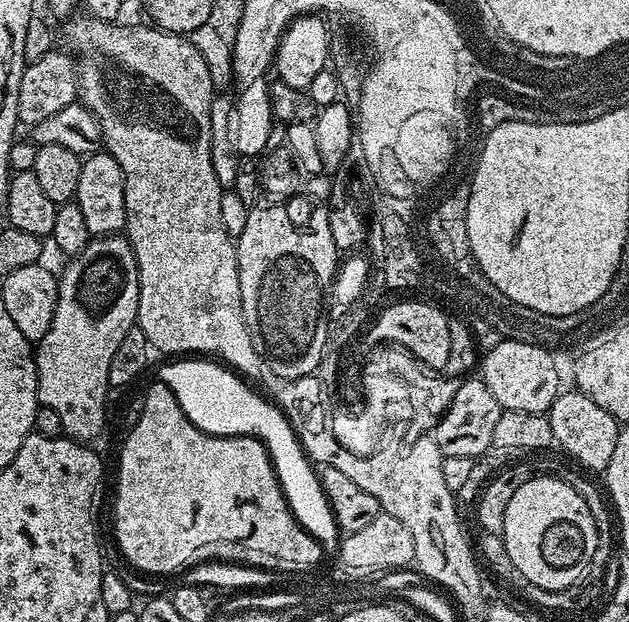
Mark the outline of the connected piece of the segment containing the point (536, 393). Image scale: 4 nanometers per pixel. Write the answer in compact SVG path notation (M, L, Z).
M504 344L503 348L490 348L483 353L482 379L484 385L494 394L494 398L505 412L522 410L526 414L544 414L552 407L552 394L556 393L556 372L552 372L552 360L544 356L544 352L536 352L536 348L525 348L521 344Z

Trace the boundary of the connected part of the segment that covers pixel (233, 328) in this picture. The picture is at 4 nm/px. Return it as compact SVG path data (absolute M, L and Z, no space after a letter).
M76 14L63 21L64 40L67 51L76 61L76 95L79 103L94 114L100 127L100 138L103 147L118 162L124 175L124 193L126 194L126 218L123 231L126 233L128 245L134 250L134 258L138 262L138 314L137 325L146 334L149 345L160 352L176 352L172 354L203 354L223 362L229 369L235 370L241 377L265 375L264 360L254 350L254 342L250 338L250 330L246 330L246 322L242 314L242 294L238 286L238 258L233 237L228 235L226 226L222 226L222 191L218 178L214 178L214 162L210 154L212 139L210 138L210 110L214 99L214 87L210 70L203 60L202 54L192 44L187 35L178 32L165 32L155 26L124 26L115 22L100 20L96 16Z

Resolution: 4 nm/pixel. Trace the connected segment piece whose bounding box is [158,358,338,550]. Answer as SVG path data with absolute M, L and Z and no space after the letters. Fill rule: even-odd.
M176 358L173 364L164 364L160 368L159 383L170 386L174 398L182 406L182 410L204 432L209 432L215 436L255 436L272 458L272 466L276 469L276 477L280 479L280 489L284 491L284 496L288 504L294 510L301 510L308 516L316 516L316 528L314 535L320 542L321 549L335 549L338 544L338 529L332 519L332 511L328 505L328 499L324 496L324 491L320 485L320 480L316 477L316 470L313 461L309 460L304 449L300 447L300 441L296 439L296 431L288 425L287 418L280 411L275 403L263 400L252 388L247 388L245 381L241 379L235 371L221 366L208 358Z

